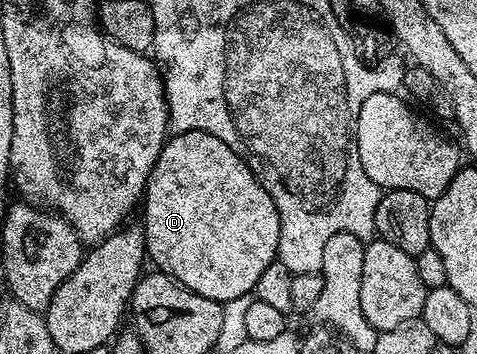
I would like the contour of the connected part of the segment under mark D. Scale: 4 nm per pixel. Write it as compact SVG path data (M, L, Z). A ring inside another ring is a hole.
M195 129L194 131L186 131L185 133L169 136L148 176L146 192L142 198L143 209L144 247L151 264L153 261L156 264L153 266L159 272L168 274L169 277L174 278L178 283L182 283L190 291L194 291L206 299L229 303L228 301L236 301L239 297L245 296L244 298L247 298L255 290L262 271L266 271L266 267L270 267L270 263L277 260L276 252L278 251L278 239L280 238L280 220L278 219L278 211L274 207L274 199L270 199L270 195L264 190L262 183L258 183L258 179L250 171L247 163L237 153L230 151L230 147L226 147L226 143L222 143L222 139L218 139L206 131Z

